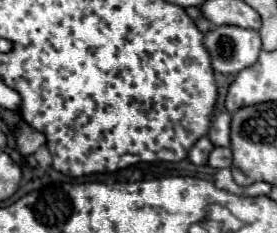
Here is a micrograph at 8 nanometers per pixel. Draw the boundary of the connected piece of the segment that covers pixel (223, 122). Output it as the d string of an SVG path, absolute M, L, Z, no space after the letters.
M227 111L219 113L219 115L213 119L207 137L211 139L211 143L213 143L215 147L229 147L229 125L231 125L231 115L229 115Z

